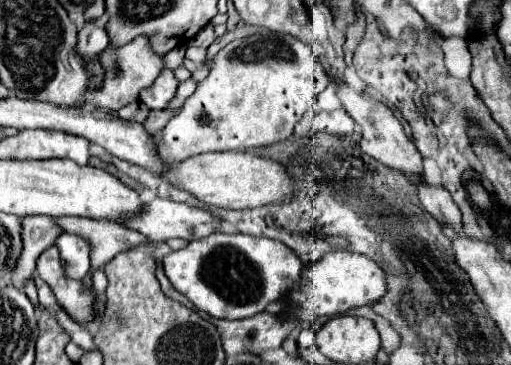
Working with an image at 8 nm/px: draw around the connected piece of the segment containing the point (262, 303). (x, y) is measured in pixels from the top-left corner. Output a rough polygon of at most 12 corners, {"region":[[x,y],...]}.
{"region":[[212,233],[162,259],[216,319],[266,309],[302,277],[268,237]]}

